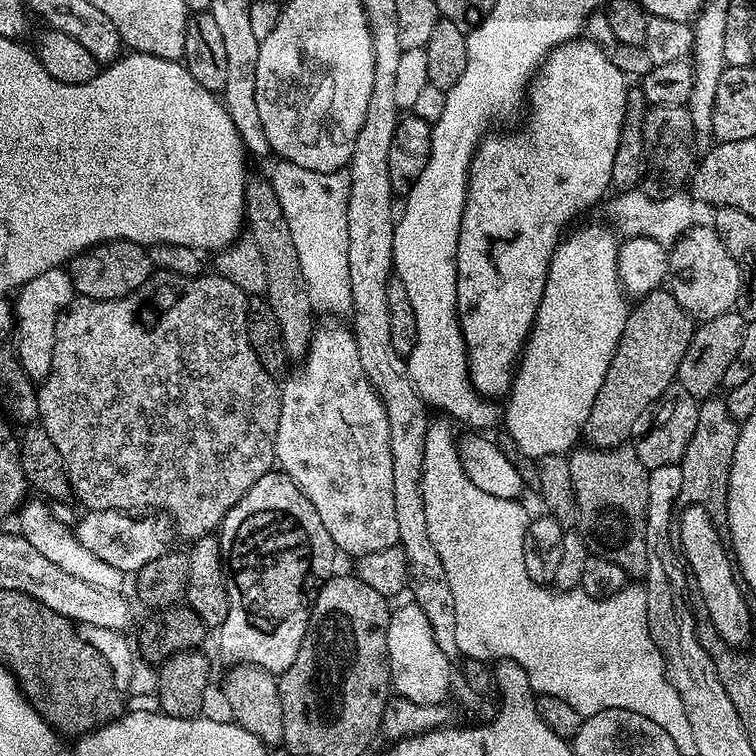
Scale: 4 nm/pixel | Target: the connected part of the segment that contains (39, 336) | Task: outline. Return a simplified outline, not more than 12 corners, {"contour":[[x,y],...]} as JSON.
{"contour":[[63,267],[14,296],[14,351],[48,379],[56,323],[74,299]]}

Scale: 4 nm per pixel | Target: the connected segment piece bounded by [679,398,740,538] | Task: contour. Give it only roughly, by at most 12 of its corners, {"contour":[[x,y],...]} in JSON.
{"contour":[[705,399],[679,462],[682,493],[728,534],[728,471],[740,424]]}

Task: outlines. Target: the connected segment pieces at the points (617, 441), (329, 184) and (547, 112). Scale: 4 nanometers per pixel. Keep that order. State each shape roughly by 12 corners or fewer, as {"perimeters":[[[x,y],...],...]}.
{"perimeters":[[[667,287],[629,311],[583,439],[618,448],[673,387],[694,321]],[[281,160],[268,179],[313,307],[352,307],[352,173]],[[587,38],[528,86],[536,148],[468,167],[456,312],[509,395],[552,256],[612,188],[629,81]]]}

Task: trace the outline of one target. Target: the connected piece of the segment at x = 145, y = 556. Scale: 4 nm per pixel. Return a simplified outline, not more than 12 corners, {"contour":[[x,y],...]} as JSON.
{"contour":[[88,510],[82,546],[125,574],[169,551],[167,523]]}

